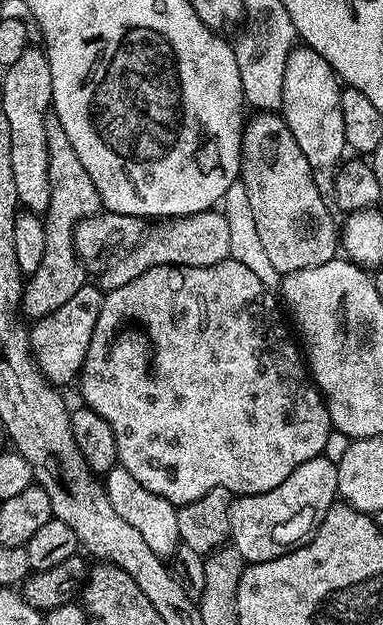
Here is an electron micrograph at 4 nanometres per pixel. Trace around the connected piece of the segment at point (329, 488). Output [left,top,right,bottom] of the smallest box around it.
[229,454,337,564]

